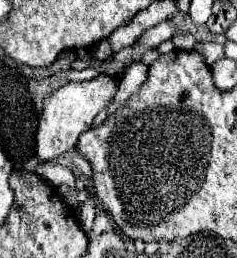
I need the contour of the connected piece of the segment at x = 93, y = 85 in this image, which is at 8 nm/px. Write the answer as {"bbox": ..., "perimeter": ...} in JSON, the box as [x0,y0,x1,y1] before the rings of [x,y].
{"bbox":[36,75,118,161],"perimeter":[[[98,75],[92,81],[84,83],[68,83],[54,93],[44,97],[44,111],[38,121],[38,131],[36,131],[36,155],[40,161],[52,161],[60,157],[62,153],[70,151],[76,147],[80,133],[88,131],[92,127],[94,117],[102,107],[106,107],[114,93],[118,89],[118,83],[114,77],[108,75]]]}

